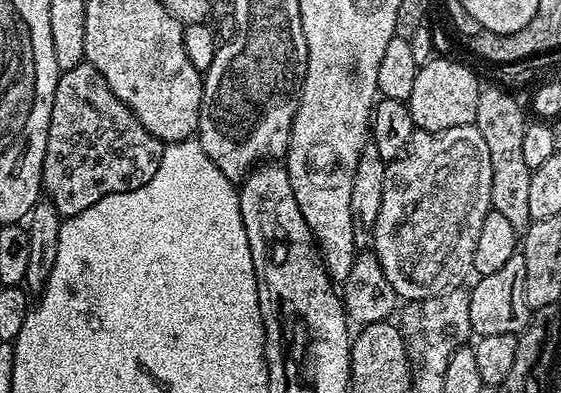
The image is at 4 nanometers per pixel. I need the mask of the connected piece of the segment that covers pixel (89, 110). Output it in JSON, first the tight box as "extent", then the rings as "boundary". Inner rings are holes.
{"extent":[43,64,164,217],"boundary":[[[78,64],[73,66],[73,70],[60,75],[57,90],[53,94],[43,163],[43,192],[61,217],[76,216],[109,194],[121,194],[145,186],[145,182],[157,174],[157,166],[161,166],[164,147],[163,141],[149,134],[149,130],[145,130],[145,126],[141,126],[138,118],[131,113],[131,108],[125,106],[125,102],[121,102],[113,90],[109,90],[109,82],[105,82],[92,64]]]}

